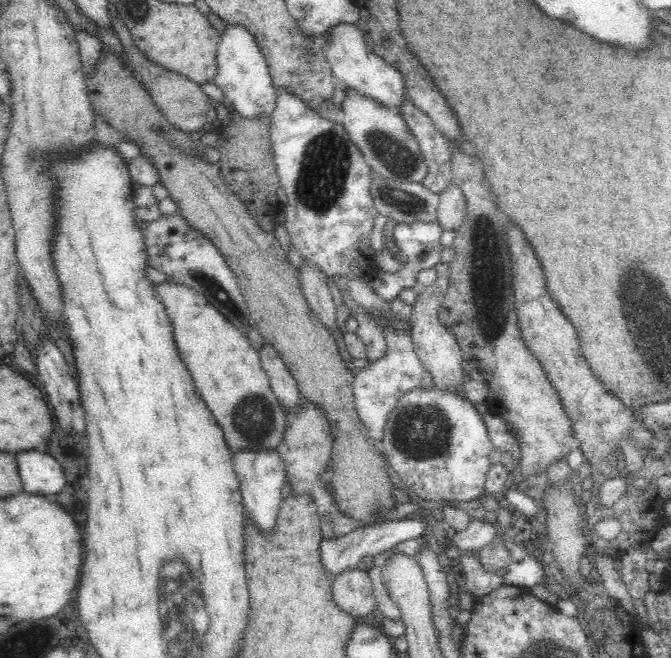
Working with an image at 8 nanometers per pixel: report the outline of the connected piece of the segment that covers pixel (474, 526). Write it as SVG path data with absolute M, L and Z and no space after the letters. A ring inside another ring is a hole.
M471 518L464 530L450 533L448 543L456 546L462 554L469 554L470 550L476 551L484 545L490 544L498 533L498 528L492 521Z

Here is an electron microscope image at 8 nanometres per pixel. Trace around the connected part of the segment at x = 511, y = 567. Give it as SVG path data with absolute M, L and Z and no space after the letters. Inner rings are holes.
M510 546L511 562L501 570L503 584L529 589L531 586L550 581L546 577L547 567L526 551Z

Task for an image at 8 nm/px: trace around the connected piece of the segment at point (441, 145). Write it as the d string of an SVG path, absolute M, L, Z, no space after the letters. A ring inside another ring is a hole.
M408 97L402 102L399 114L416 137L420 152L428 164L428 174L420 183L430 192L439 194L453 180L451 141L434 126L433 120L425 112L415 107Z

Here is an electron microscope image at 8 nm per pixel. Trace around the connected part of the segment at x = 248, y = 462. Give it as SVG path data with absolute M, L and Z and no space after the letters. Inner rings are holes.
M238 449L232 452L233 469L239 482L245 516L254 521L254 525L267 533L276 524L276 517L282 502L282 486L286 481L284 461L277 449Z

